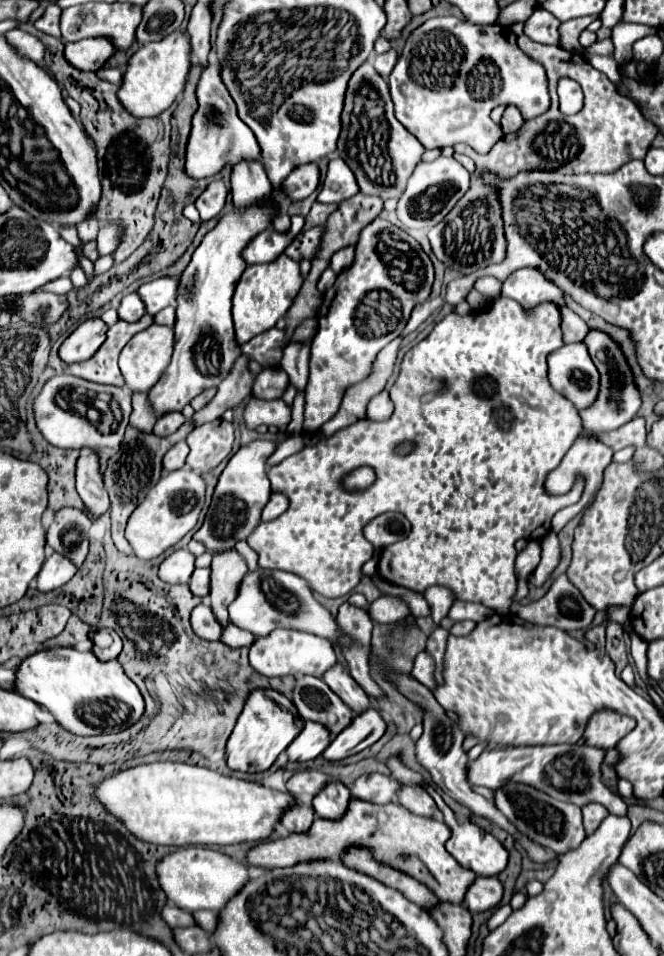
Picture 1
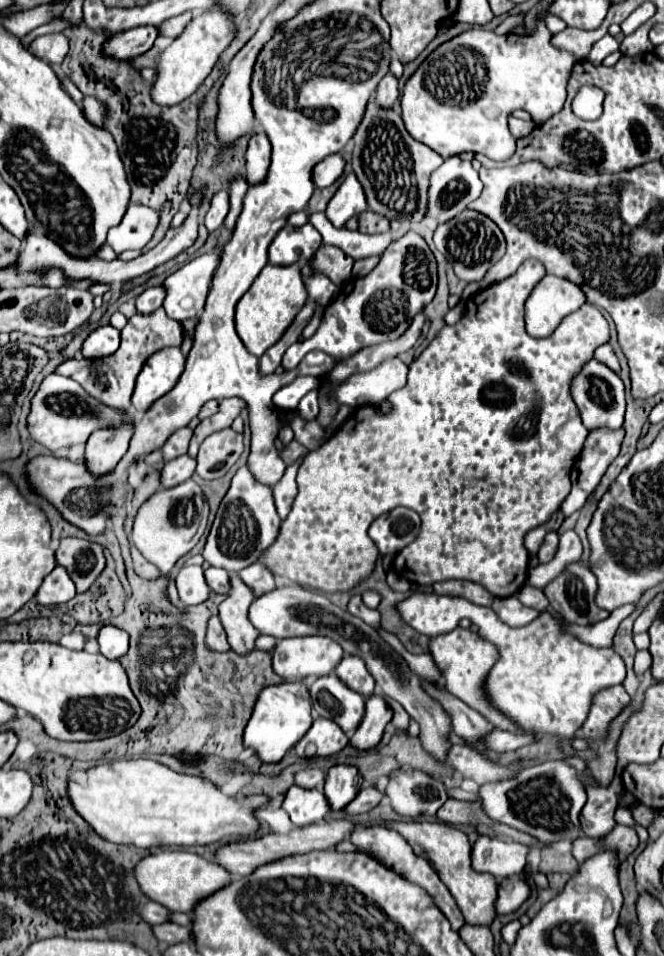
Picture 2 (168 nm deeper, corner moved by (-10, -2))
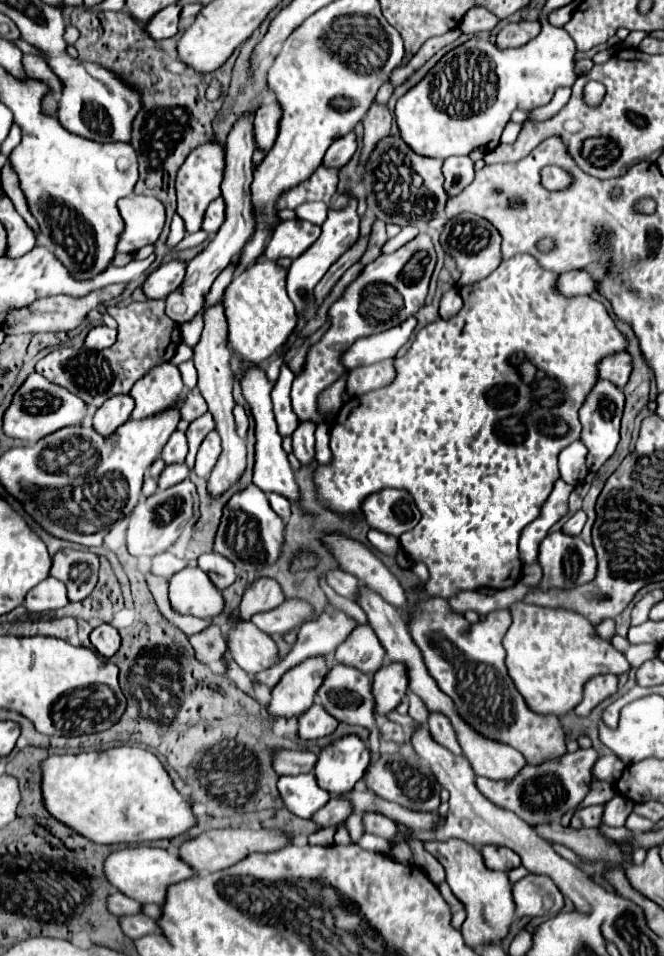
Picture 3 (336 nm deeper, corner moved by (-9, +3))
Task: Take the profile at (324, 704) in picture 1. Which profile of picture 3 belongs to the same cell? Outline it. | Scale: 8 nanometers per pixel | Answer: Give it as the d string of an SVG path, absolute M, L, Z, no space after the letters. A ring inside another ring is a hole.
M336 664L334 668L330 668L330 672L326 674L326 678L324 678L324 682L318 690L318 702L338 722L356 724L356 726L364 726L364 728L370 728L370 730L374 730L374 726L376 726L374 696L372 696L372 690L370 690L370 676L362 674L356 668L350 668L350 666L344 666L344 664Z

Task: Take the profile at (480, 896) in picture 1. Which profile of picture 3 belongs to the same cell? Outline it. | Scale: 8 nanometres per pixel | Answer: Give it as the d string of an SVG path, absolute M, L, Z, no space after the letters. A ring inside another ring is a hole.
M528 874L512 884L512 900L516 904L516 916L552 916L562 906L562 894L554 886L552 878Z

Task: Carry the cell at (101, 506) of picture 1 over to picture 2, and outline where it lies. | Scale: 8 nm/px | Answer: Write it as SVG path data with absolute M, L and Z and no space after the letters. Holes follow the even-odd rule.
M121 423L119 427L99 429L87 439L85 463L93 475L105 475L115 469L121 457L129 449L129 439L133 435L133 423Z

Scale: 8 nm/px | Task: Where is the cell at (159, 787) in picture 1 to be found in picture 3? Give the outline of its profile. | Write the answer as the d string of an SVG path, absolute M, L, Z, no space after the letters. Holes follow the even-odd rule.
M118 746L98 752L82 752L76 756L50 756L42 762L42 792L46 808L60 822L66 822L78 834L88 836L98 844L130 844L152 842L162 838L176 838L196 826L192 800L174 788L170 774L162 768L160 760L144 748Z

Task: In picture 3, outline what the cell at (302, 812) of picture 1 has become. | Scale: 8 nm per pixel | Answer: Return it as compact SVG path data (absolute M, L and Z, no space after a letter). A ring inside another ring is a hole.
M314 774L280 776L278 790L284 806L300 818L312 818L330 800L330 794L316 784Z

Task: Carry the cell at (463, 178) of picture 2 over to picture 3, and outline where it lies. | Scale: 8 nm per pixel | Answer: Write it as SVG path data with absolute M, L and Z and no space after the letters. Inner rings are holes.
M450 156L444 160L442 172L446 194L456 196L474 180L474 162L468 156Z

